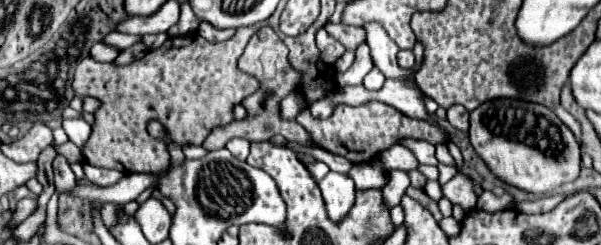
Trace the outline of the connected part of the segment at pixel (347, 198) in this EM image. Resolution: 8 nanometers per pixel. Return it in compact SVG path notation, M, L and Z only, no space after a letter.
M328 172L320 182L318 182L330 220L338 222L342 220L348 210L354 204L354 182L350 182L348 174L338 174L338 172Z

